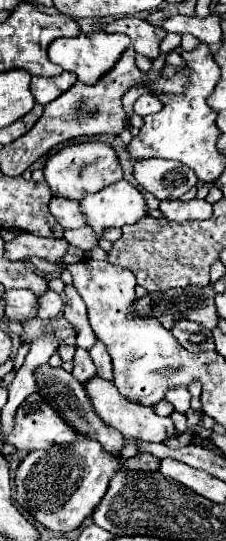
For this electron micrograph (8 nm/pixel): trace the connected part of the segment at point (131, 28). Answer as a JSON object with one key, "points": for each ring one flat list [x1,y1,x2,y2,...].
{"points":[[125,17,125,19,115,19,111,23,107,23,103,27,105,33,125,33,131,37,133,49,149,59,157,59,159,57,159,45,165,39,165,29,147,25,147,21,143,19,135,19,135,17]]}

